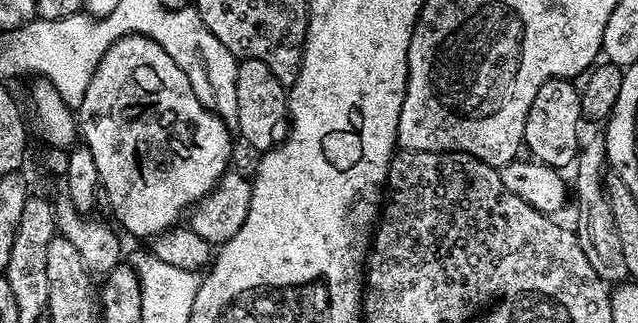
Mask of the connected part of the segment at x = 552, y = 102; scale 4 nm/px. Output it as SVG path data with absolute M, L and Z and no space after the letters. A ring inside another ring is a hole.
M551 78L533 96L533 104L529 104L529 116L525 120L525 136L523 144L528 154L534 161L543 162L546 166L564 168L576 161L581 153L581 141L579 142L579 125L584 125L582 114L582 96L580 91L575 90L576 83L566 78Z

